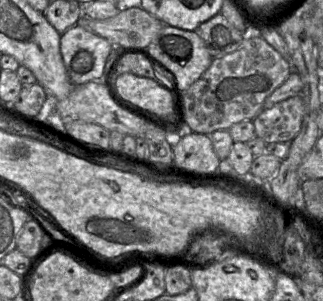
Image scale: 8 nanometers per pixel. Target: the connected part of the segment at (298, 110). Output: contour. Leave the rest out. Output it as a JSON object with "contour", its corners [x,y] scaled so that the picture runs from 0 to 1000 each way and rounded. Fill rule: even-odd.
{"contour":[[[913,316],[861,339],[833,362],[811,362],[780,399],[789,425],[789,449],[808,458],[824,478],[898,472],[932,429],[941,369],[944,342],[932,316]]]}

